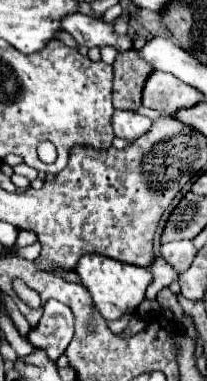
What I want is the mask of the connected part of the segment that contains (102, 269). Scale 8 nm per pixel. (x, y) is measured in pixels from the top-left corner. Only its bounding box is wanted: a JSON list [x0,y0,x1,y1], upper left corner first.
[75,254,151,322]

